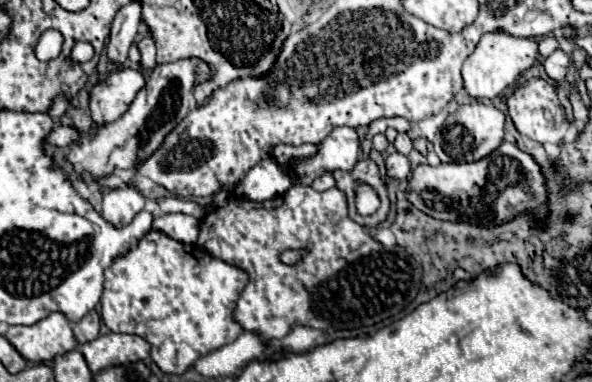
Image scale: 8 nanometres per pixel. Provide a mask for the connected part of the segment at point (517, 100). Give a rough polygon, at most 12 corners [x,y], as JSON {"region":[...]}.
{"region":[[542,78],[508,98],[520,134],[564,144],[570,128],[554,86]]}

